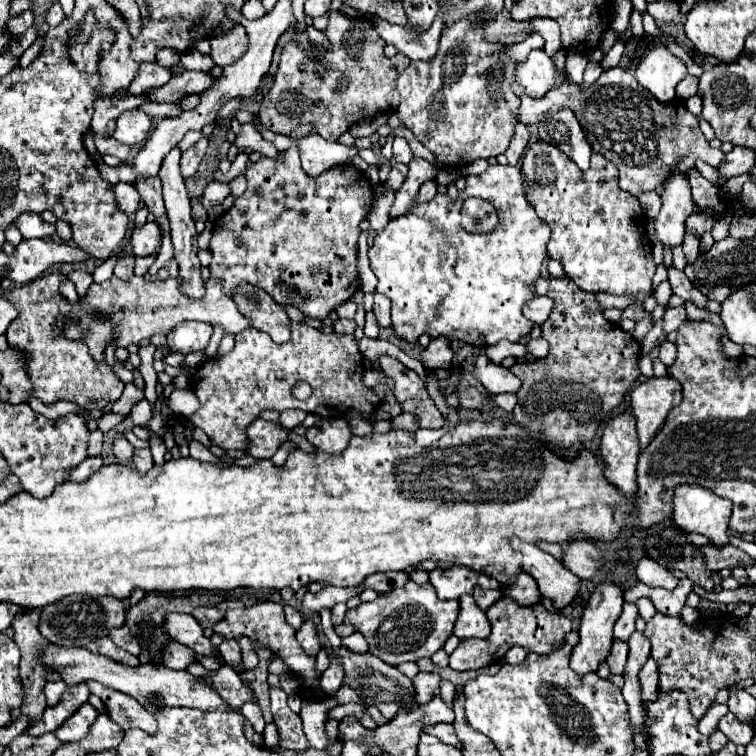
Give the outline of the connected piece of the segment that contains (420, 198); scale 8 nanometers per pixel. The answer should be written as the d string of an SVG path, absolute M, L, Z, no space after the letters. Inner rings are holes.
M435 181L425 182L420 187L416 201L413 201L413 205L415 205L415 203L419 204L421 202L428 202L431 199L433 199L433 197L435 197L435 195L437 194L437 187L438 187L438 185Z

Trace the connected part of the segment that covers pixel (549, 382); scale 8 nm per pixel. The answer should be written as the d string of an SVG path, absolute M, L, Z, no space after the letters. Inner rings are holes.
M551 279L547 295L555 301L551 317L543 323L543 337L551 349L545 359L511 367L521 379L513 419L521 427L547 437L551 445L567 449L589 443L601 421L609 419L609 413L623 403L625 393L635 387L641 375L637 367L641 345L617 323L603 319L595 293L577 289L573 281Z

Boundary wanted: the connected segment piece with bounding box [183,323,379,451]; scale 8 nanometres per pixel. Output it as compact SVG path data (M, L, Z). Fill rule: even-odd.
M293 323L291 341L277 345L267 333L249 327L235 337L233 351L205 359L195 369L193 393L201 401L201 407L193 415L183 417L183 421L203 429L211 443L225 451L247 451L251 443L245 429L265 409L303 409L319 417L343 417L347 411L357 409L365 419L371 419L379 399L363 385L363 371L363 355L353 335L323 333L307 323ZM299 381L307 381L313 389L307 401L293 397L293 387Z

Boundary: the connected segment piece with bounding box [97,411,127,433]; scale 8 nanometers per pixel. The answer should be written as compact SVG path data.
M111 411L104 413L104 415L98 419L98 423L100 424L100 430L103 433L107 433L119 423L121 423L127 416L119 415L115 413L110 413Z

